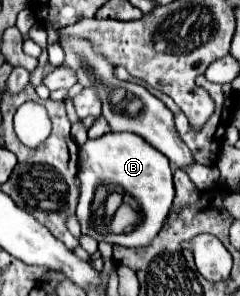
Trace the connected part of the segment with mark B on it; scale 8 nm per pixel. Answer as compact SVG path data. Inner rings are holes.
M110 131L108 135L102 135L100 139L88 139L80 147L78 179L80 179L80 197L86 197L82 199L82 203L90 203L88 197L94 197L96 187L102 183L108 183L108 185L118 185L126 193L130 193L140 203L140 209L144 215L144 221L130 233L120 233L120 235L104 233L104 235L96 235L96 239L118 243L124 247L142 247L142 245L148 245L160 233L160 227L174 199L173 171L170 169L168 157L156 151L136 133Z

